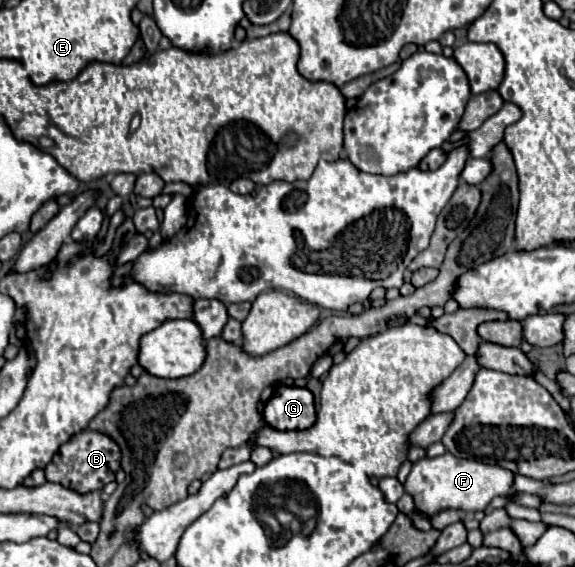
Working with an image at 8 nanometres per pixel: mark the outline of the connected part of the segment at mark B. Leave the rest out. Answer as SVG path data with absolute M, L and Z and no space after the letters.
M84 430L70 438L52 458L52 462L46 466L46 480L58 482L66 488L72 488L80 494L102 490L108 482L116 480L116 472L120 470L120 450L118 446L100 432Z

